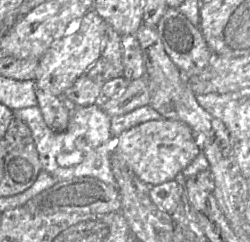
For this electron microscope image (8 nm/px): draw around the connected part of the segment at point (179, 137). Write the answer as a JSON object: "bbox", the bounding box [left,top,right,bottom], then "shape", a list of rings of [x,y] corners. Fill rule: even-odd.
{"bbox":[109,118,201,186],"shape":[[[166,118],[138,124],[122,132],[118,137],[111,137],[109,140],[110,154],[121,155],[136,177],[148,186],[159,185],[167,181],[178,179],[180,173],[201,151],[199,140],[188,125],[180,121]]]}

